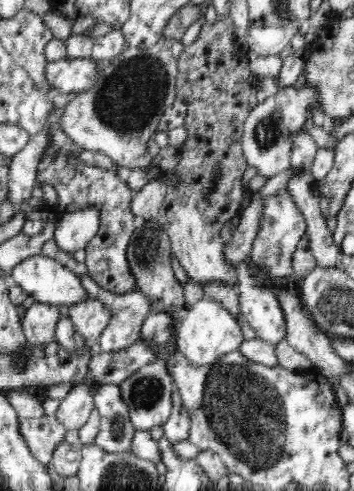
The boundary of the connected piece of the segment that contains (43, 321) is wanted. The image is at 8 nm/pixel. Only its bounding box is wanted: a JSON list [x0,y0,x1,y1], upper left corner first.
[22,303,64,346]

